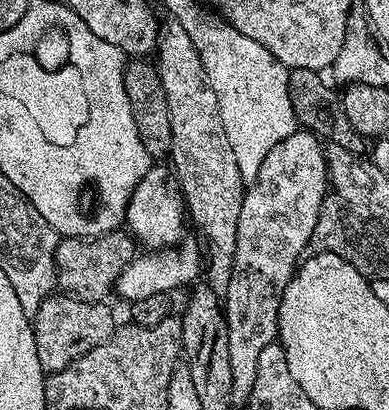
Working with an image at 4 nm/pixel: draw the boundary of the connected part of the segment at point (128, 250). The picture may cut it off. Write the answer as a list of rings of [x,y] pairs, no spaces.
[[[121,229],[99,238],[62,238],[54,253],[54,281],[63,294],[85,302],[101,302],[106,293],[115,289],[120,272],[136,256],[136,243]]]

